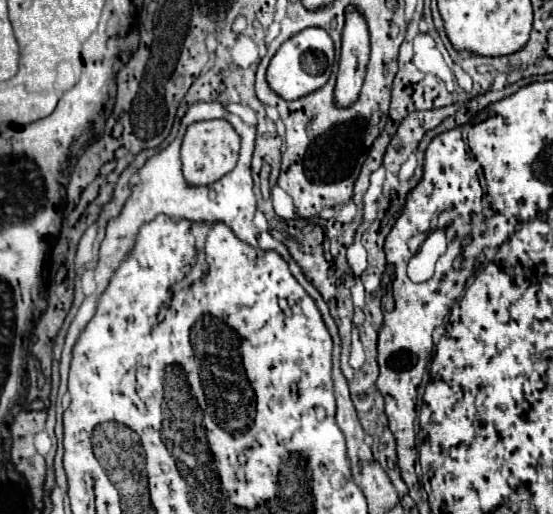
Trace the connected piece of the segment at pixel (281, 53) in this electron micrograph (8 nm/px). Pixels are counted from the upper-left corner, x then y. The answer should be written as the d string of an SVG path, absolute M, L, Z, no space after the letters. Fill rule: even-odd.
M309 27L291 39L287 39L279 51L273 55L269 67L267 67L267 83L269 87L287 101L305 97L317 89L321 89L335 65L335 55L333 55L333 41L327 35L325 29L319 27Z

